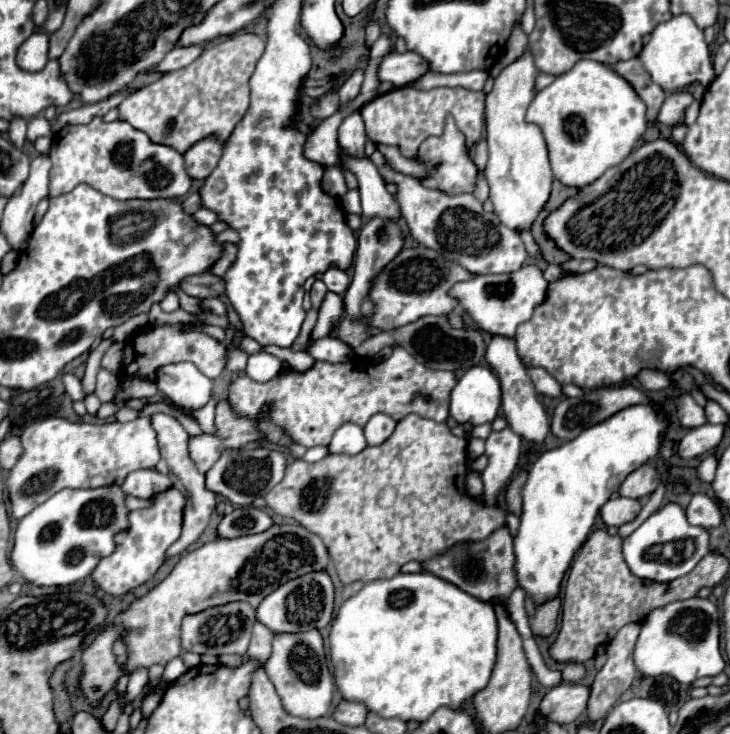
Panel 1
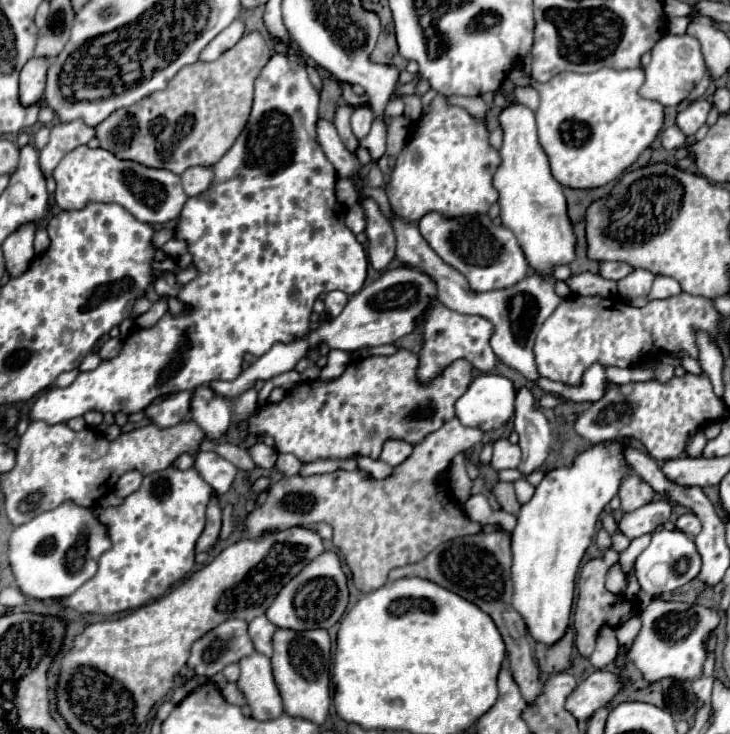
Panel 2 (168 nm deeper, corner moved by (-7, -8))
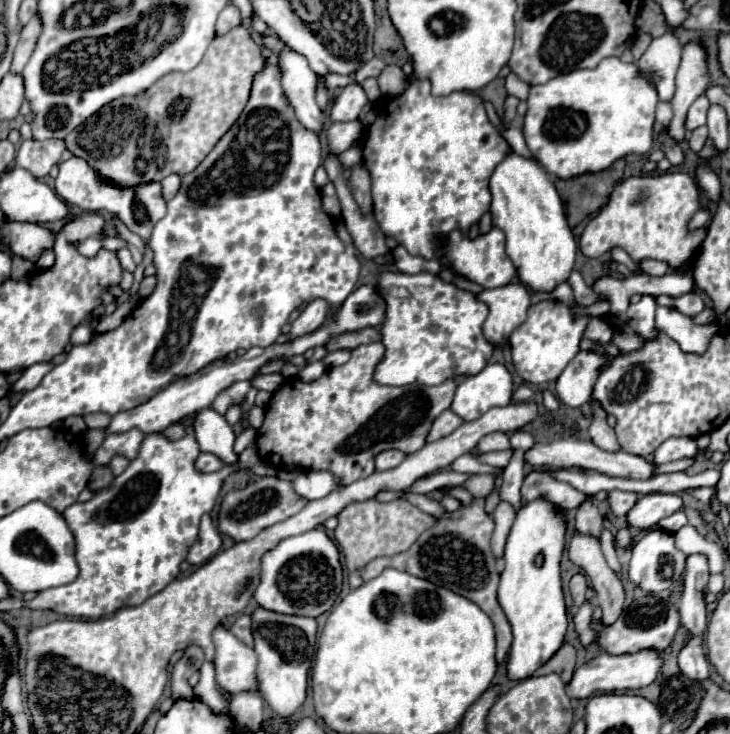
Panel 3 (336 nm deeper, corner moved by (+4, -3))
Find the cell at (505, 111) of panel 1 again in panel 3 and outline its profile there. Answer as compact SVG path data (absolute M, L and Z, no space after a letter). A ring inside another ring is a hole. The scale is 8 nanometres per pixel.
M512 152L510 156L506 156L504 162L496 166L490 178L490 192L492 192L492 208L490 208L492 224L500 228L506 236L506 254L512 260L514 268L518 270L520 282L528 286L532 292L554 292L558 284L570 278L576 258L576 240L566 222L564 204L552 184L550 174L536 160L526 160L516 152Z

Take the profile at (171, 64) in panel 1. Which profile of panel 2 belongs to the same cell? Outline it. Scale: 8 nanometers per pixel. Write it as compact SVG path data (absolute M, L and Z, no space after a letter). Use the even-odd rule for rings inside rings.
M235 19L227 29L223 29L201 53L199 53L199 61L215 61L221 53L225 53L227 49L231 49L241 37L243 37L243 21Z

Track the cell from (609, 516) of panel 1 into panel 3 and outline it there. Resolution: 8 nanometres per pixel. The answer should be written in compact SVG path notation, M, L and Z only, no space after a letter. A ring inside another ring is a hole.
M646 494L628 512L628 522L636 528L652 528L660 518L678 512L682 506L684 502L680 494Z

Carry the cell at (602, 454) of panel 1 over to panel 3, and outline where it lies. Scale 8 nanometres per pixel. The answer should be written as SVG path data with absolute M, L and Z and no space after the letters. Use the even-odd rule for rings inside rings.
M536 498L520 508L516 514L514 526L510 530L506 542L506 568L500 578L498 588L498 602L512 626L512 646L508 652L508 678L510 680L526 680L530 678L536 668L540 668L560 646L564 644L568 618L566 618L566 604L562 594L560 582L560 556L564 550L564 534L566 534L566 520L562 514L554 510L554 504L546 498ZM544 554L544 566L534 566L534 556Z

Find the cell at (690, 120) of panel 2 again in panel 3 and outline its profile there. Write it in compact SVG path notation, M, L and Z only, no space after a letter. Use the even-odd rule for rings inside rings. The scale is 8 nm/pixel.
M702 94L702 96L690 106L690 110L688 110L686 128L688 128L688 130L696 130L698 126L704 126L704 124L706 124L708 108L710 108L710 102L708 102L708 98Z

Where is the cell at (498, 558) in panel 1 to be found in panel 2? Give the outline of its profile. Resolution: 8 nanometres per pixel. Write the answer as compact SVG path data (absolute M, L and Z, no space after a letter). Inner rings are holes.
M497 531L497 533L479 533L479 535L457 537L449 543L439 545L423 561L393 569L389 575L389 581L403 579L403 577L431 579L433 583L461 595L463 599L475 603L481 611L491 615L491 619L495 621L495 625L507 645L513 679L519 685L523 699L529 705L535 703L535 699L543 693L543 681L541 681L541 671L533 657L533 649L527 641L527 627L523 623L523 617L511 607L513 581L511 581L511 535L509 533Z

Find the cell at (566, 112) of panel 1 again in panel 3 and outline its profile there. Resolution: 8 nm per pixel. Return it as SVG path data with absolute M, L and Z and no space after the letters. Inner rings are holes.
M604 58L592 70L572 70L546 84L530 88L528 112L524 116L524 138L538 164L558 178L574 178L586 172L600 172L616 160L630 154L646 154L652 148L652 128L658 94L648 74L636 64L626 64L620 58Z

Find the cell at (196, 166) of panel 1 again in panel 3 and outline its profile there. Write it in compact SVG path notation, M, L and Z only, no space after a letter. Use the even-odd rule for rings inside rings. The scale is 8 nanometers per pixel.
M170 174L170 176L166 176L166 178L160 182L160 186L162 186L162 196L164 196L166 202L176 196L176 192L178 192L178 188L180 188L180 180L182 180L182 178L180 178L178 174Z

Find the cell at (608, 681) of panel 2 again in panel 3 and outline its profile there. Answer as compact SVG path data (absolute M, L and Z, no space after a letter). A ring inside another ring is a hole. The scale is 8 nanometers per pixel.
M640 650L636 654L620 654L620 656L610 656L606 652L600 652L596 658L588 660L584 666L580 666L574 672L572 682L566 686L566 692L570 698L590 698L594 692L616 692L616 690L638 690L656 680L660 674L664 660L662 652L658 650Z

